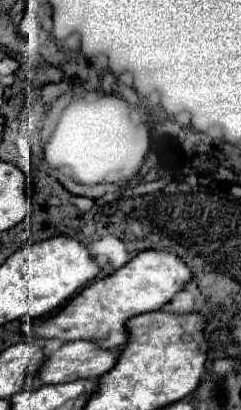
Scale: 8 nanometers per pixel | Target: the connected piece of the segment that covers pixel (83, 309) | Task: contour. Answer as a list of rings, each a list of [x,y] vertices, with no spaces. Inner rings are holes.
[[[139,252],[131,262],[113,272],[107,278],[97,280],[77,294],[57,316],[45,320],[33,332],[41,338],[59,338],[59,340],[91,340],[101,348],[117,350],[129,340],[127,320],[145,312],[161,310],[167,302],[173,300],[177,292],[185,288],[191,280],[191,268],[173,252]]]

